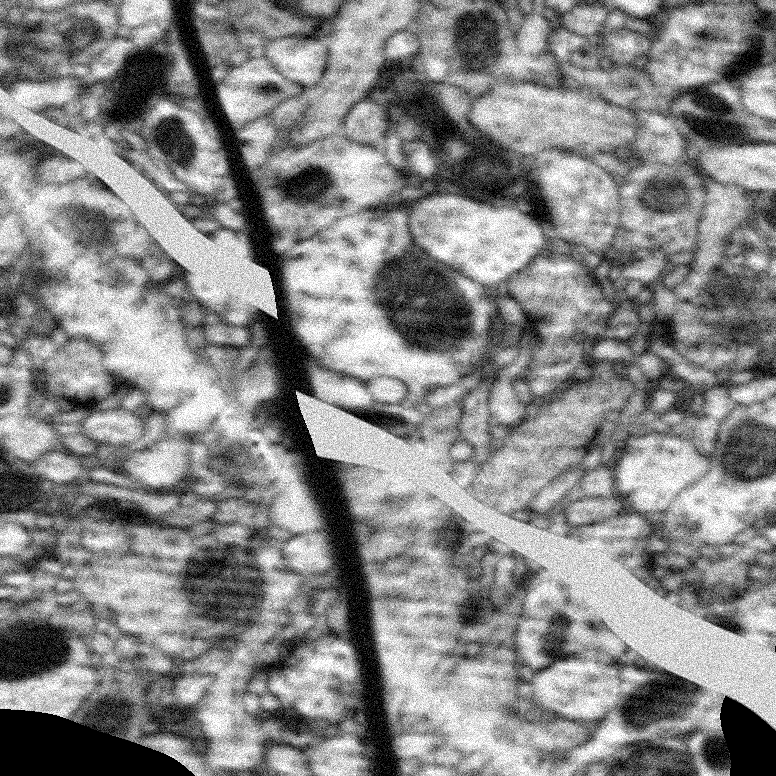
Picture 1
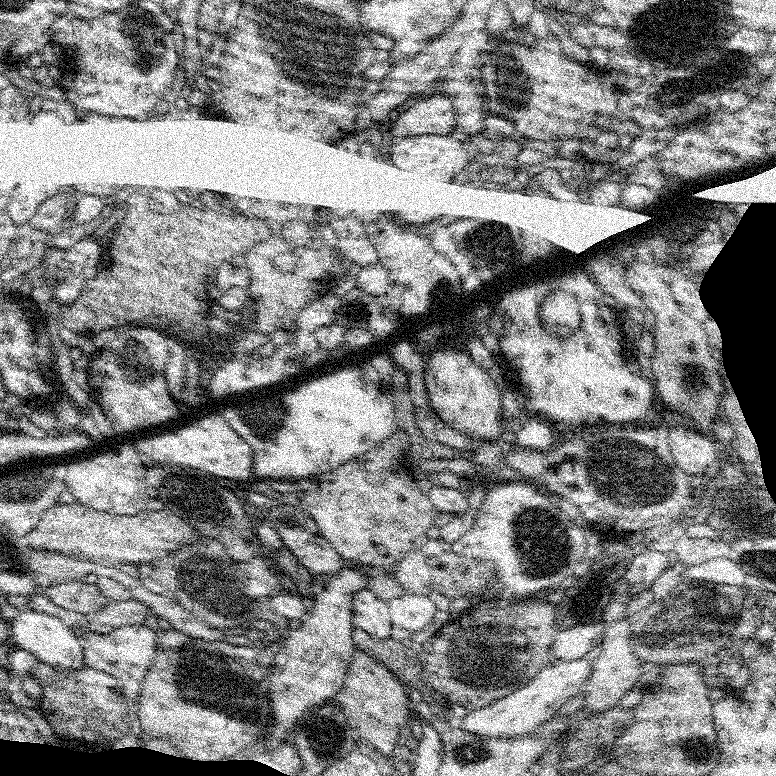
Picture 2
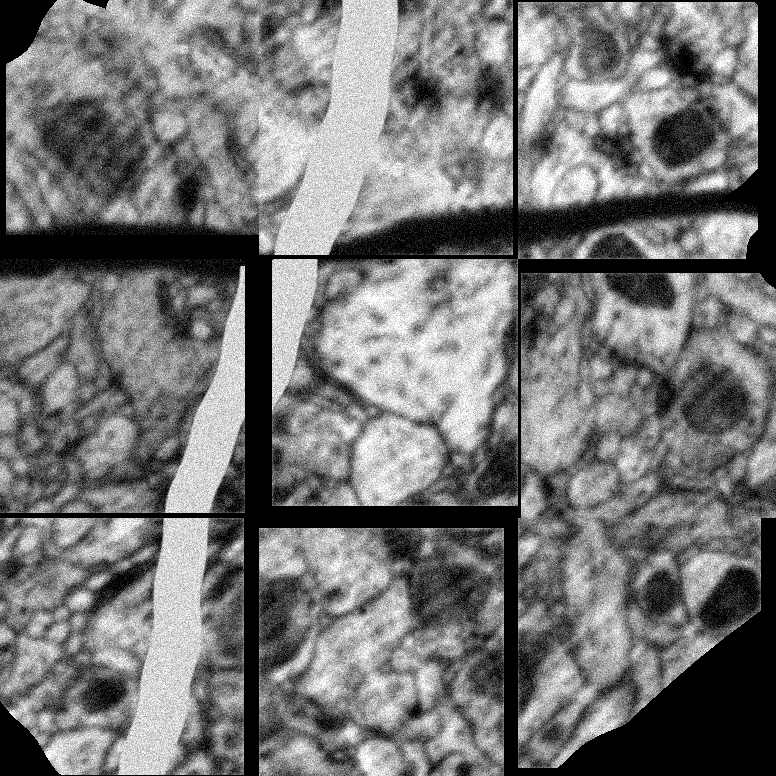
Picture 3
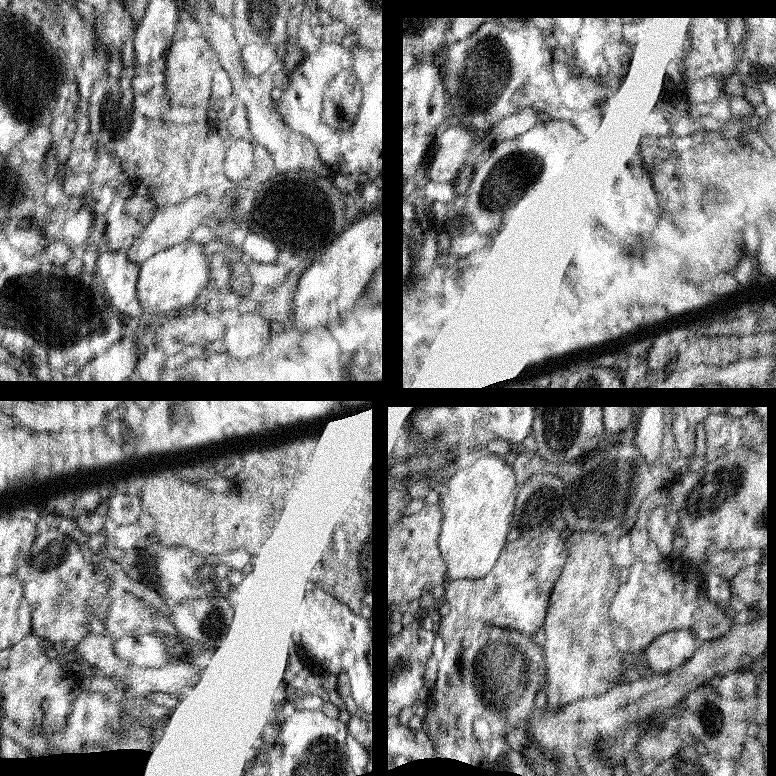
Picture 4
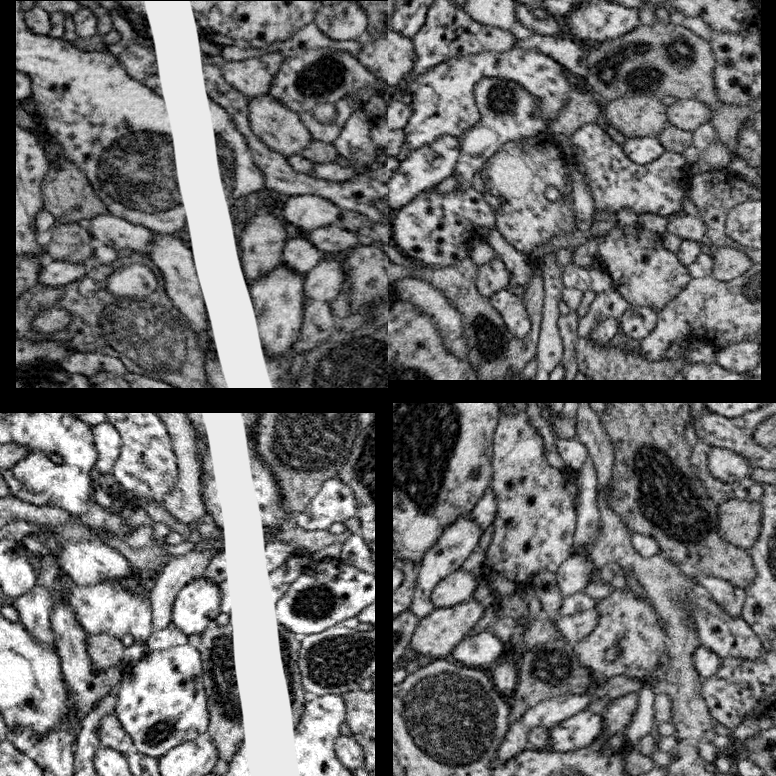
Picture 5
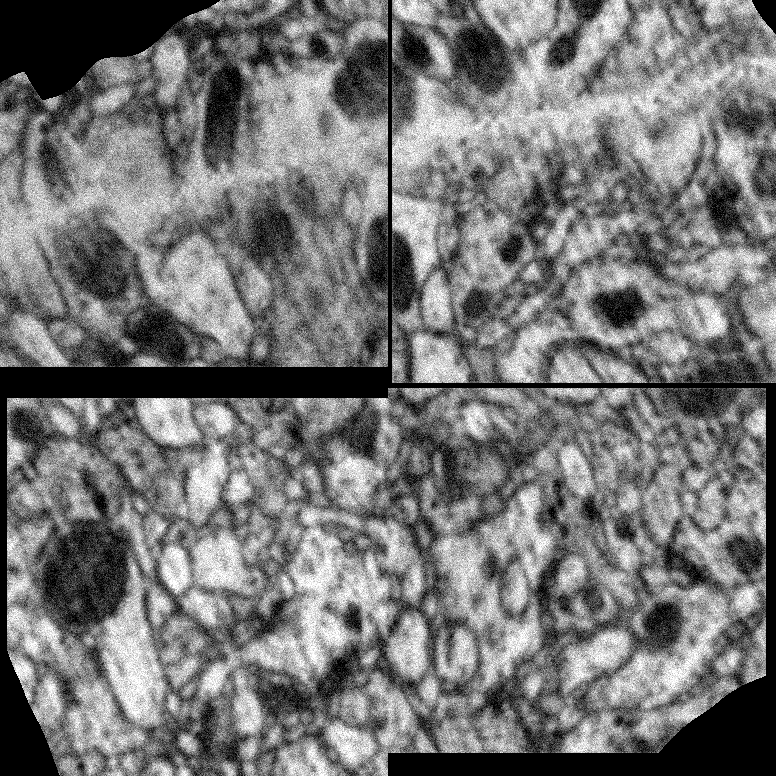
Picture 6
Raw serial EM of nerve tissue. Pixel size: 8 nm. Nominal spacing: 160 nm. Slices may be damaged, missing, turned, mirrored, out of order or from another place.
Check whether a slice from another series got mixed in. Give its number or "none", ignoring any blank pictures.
5

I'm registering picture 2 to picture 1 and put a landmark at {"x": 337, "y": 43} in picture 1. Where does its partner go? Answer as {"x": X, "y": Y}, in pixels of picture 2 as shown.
{"x": 351, "y": 632}

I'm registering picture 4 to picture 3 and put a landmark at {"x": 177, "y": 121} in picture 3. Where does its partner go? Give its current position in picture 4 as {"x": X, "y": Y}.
{"x": 79, "y": 374}

